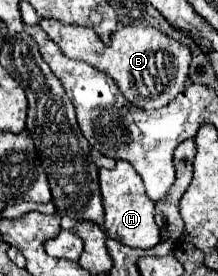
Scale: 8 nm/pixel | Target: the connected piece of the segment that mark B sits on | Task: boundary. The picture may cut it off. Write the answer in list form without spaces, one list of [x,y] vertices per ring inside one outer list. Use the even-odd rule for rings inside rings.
[[[42,19],[40,27],[50,35],[52,41],[56,41],[66,57],[90,63],[98,71],[110,75],[116,81],[120,93],[140,109],[160,109],[168,105],[184,89],[184,83],[188,79],[188,67],[192,59],[190,49],[164,33],[154,31],[152,27],[122,27],[110,35],[108,45],[102,43],[102,39],[90,27],[62,25],[54,19]]]

